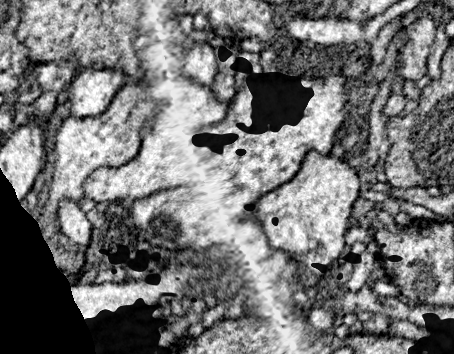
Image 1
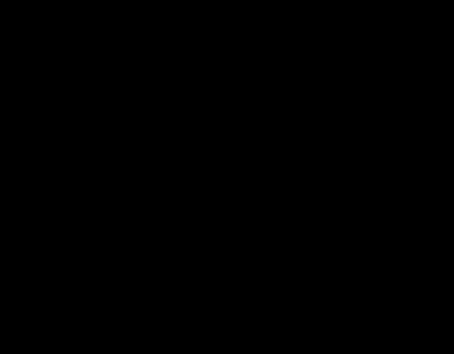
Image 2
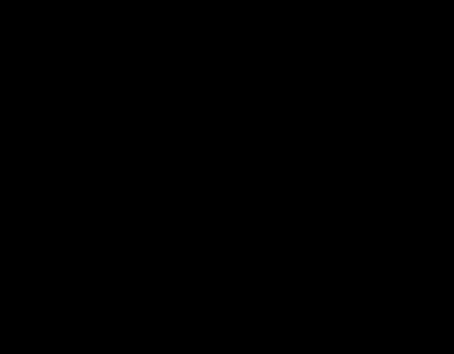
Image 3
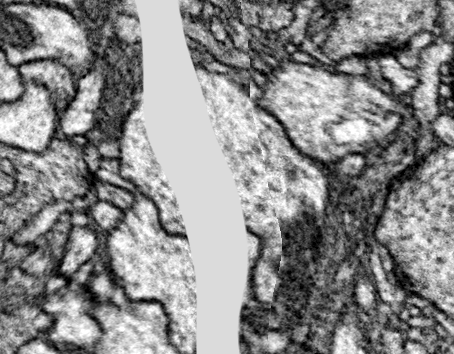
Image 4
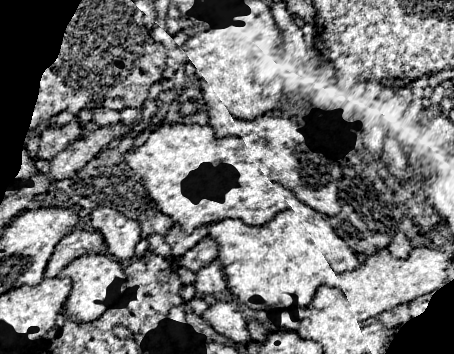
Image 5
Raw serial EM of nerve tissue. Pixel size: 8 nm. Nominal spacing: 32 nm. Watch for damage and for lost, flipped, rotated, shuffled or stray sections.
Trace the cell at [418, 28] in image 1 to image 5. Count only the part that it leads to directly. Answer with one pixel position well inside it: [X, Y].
[54, 139]

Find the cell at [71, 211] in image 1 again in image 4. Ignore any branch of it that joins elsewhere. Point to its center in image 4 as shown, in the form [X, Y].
[274, 343]

